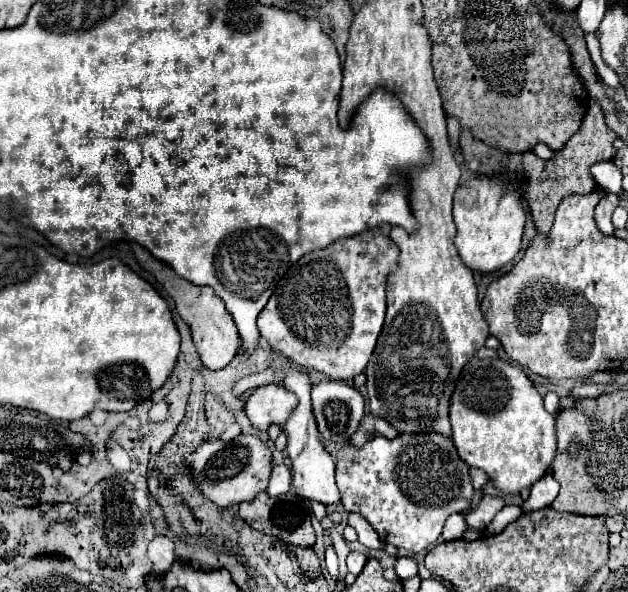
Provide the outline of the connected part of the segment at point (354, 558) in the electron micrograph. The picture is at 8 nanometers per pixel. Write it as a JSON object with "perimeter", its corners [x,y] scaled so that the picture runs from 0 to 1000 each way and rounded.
{"perimeter":[[[559,932],[553,941],[554,966],[568,973],[586,946],[588,941],[578,934]]]}

